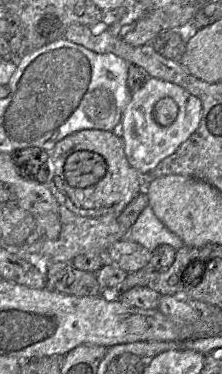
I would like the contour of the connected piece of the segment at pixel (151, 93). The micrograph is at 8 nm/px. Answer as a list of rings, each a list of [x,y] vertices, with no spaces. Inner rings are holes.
[[[148,77],[144,84],[132,92],[121,119],[122,138],[128,162],[141,175],[152,171],[163,159],[172,155],[198,128],[202,114],[202,102],[184,88],[167,81]],[[164,97],[172,98],[178,105],[178,115],[168,126],[161,126],[152,117],[155,103]]]

